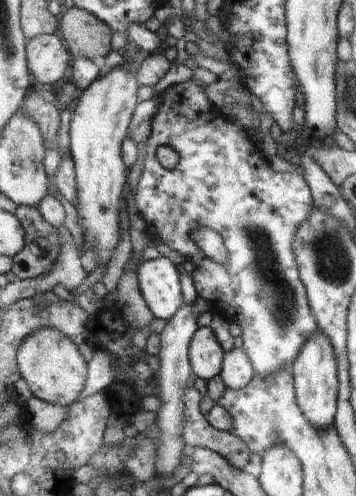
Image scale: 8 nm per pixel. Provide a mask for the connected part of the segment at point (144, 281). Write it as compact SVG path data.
M168 257L141 263L139 268L142 294L152 312L162 320L172 320L184 306L180 272Z

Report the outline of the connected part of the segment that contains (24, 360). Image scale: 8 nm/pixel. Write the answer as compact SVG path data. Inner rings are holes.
M40 328L30 334L18 350L20 376L27 380L33 394L62 407L70 407L82 397L90 378L89 357L85 357L70 336L54 328Z

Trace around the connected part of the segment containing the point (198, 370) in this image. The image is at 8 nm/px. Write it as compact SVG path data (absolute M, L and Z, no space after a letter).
M201 327L193 338L191 361L195 375L210 381L223 372L227 352L211 327Z

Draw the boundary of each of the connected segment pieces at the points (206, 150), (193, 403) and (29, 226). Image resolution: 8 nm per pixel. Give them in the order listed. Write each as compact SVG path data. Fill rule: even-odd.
M191 79L184 83L171 86L163 93L154 97L156 99L156 106L158 106L158 114L150 120L152 130L148 140L146 140L145 166L140 182L138 183L135 201L142 213L142 217L148 222L148 231L150 234L155 234L157 238L164 240L173 250L176 250L178 254L193 261L194 271L191 273L191 276L193 277L198 294L210 302L214 311L224 313L229 321L233 321L240 326L242 330L242 348L244 352L246 352L246 356L248 360L250 360L255 374L262 376L262 378L266 378L266 376L272 376L272 374L282 372L286 366L293 364L294 360L297 360L298 352L301 352L306 338L312 336L320 327L317 323L316 315L311 312L306 288L302 280L300 280L296 258L294 252L292 252L292 243L294 236L296 236L298 226L300 226L302 222L308 220L308 214L310 214L312 209L316 206L313 202L312 190L309 188L309 184L306 184L305 177L298 174L298 172L276 172L269 167L269 161L266 159L265 155L256 152L256 146L250 142L250 138L248 138L248 134L246 134L247 131L236 128L234 122L226 118L226 111L222 113L220 110L214 108L213 104L208 99L205 88L206 86L202 86L200 82ZM161 145L172 146L172 148L176 148L176 150L180 152L180 164L178 164L176 168L166 168L166 165L162 164L162 160L158 158L158 150L160 150ZM200 226L213 228L219 233L222 233L222 236L225 237L230 252L230 258L226 264L212 260L212 258L198 246L198 240L194 238L194 234L196 234L196 230L198 230Z
M190 387L186 394L186 426L184 440L191 447L213 450L230 460L237 468L250 467L250 451L243 438L238 438L232 431L218 430L208 422L202 410L203 394Z
M22 205L17 215L22 224L25 224L27 243L26 248L14 257L13 272L20 280L33 281L54 270L62 250L62 236L39 208Z

